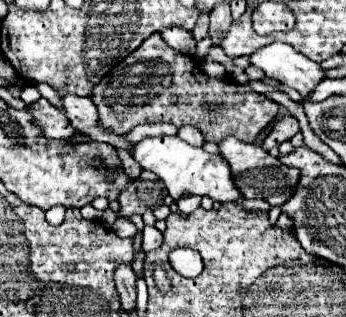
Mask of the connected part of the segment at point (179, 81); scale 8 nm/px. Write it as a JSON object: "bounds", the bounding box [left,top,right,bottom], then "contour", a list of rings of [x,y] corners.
{"bounds":[91,34,279,142],"contour":[[[161,34],[149,36],[135,52],[131,52],[131,56],[121,60],[113,68],[113,72],[101,78],[101,82],[95,84],[93,88],[91,100],[99,112],[97,124],[101,128],[111,130],[113,134],[127,134],[131,128],[145,124],[145,122],[169,122],[169,124],[175,124],[177,128],[185,124],[195,126],[207,142],[219,142],[227,134],[239,138],[241,142],[255,142],[257,134],[277,116],[277,110],[279,110],[279,106],[273,100],[269,100],[263,94],[253,92],[249,86],[241,86],[229,78],[215,80],[215,78],[205,76],[191,56],[185,56],[173,50],[171,46],[167,46]]]}

